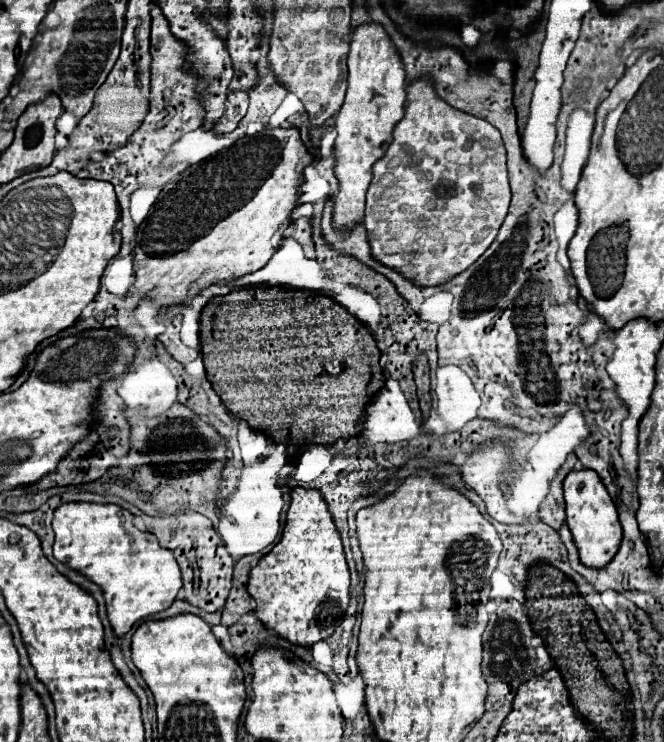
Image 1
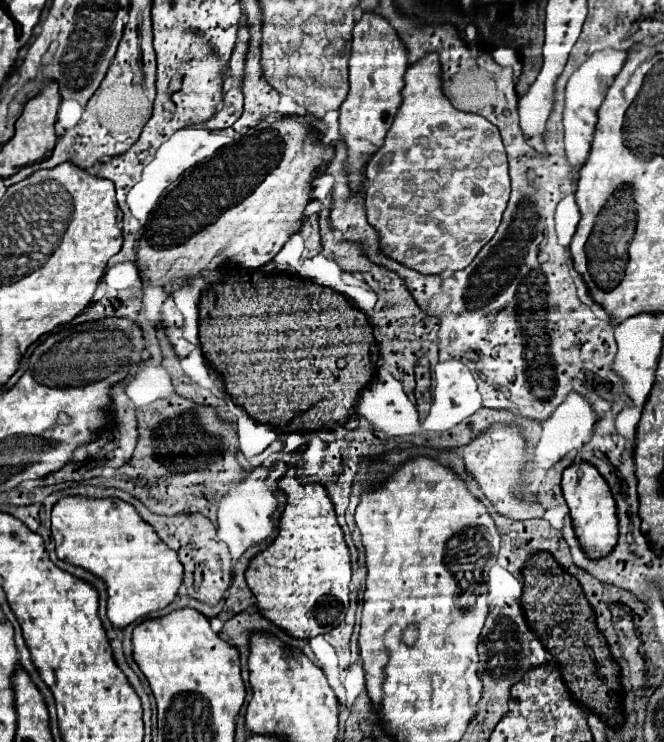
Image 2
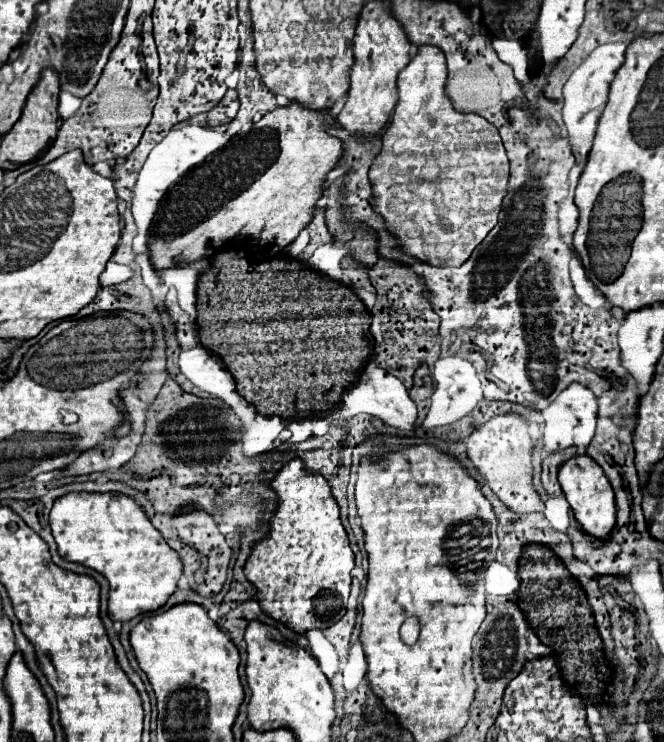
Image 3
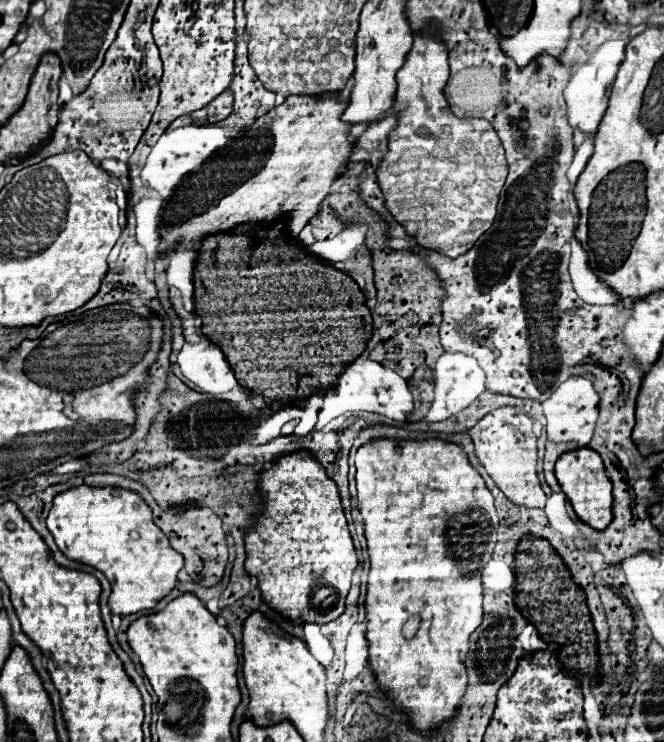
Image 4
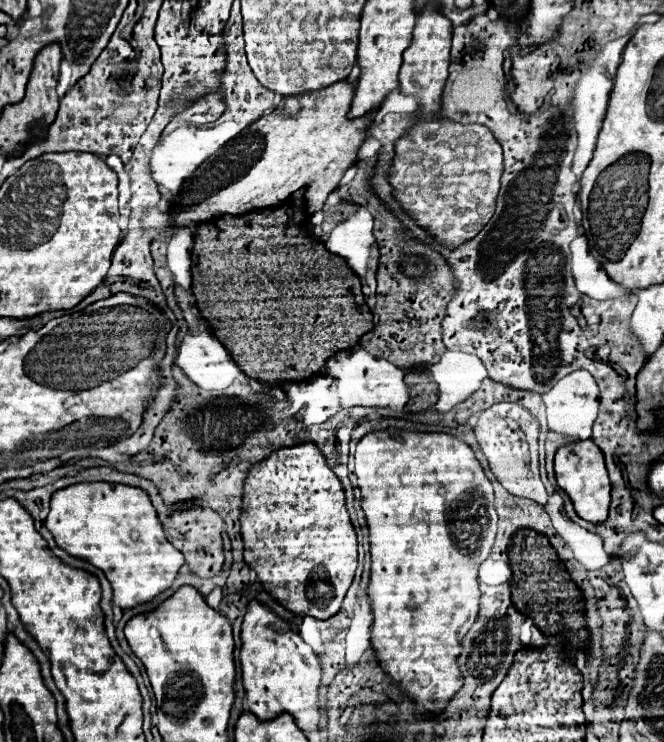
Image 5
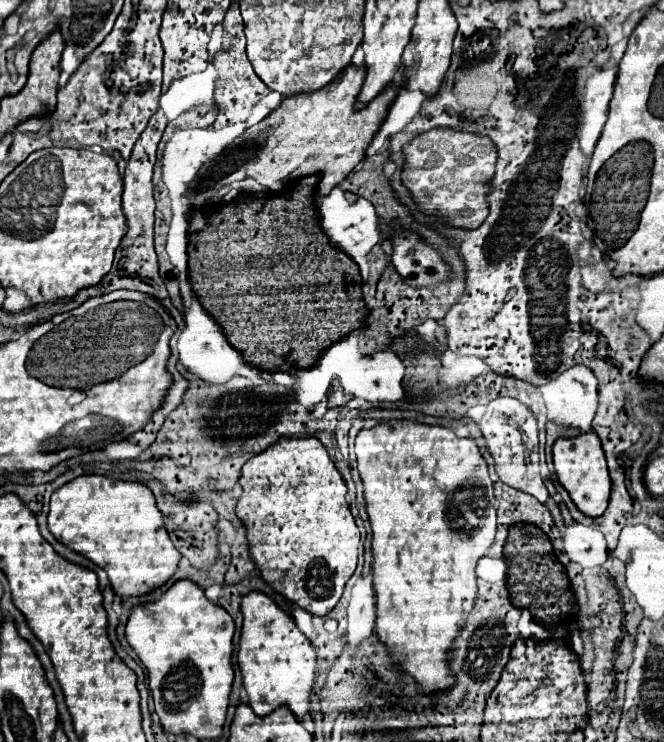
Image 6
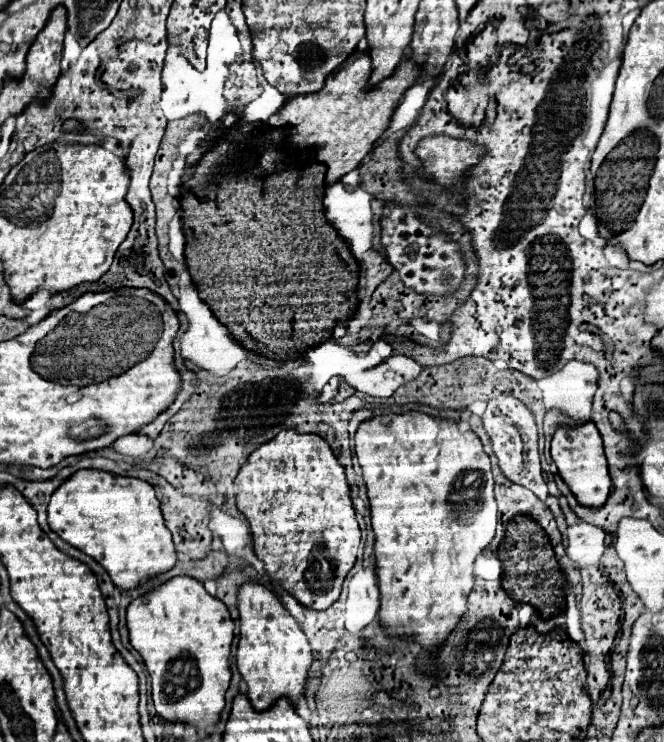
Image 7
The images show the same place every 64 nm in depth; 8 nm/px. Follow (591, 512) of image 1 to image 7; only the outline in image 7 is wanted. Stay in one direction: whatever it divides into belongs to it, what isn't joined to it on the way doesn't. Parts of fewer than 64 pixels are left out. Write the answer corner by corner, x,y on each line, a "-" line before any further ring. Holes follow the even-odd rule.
588,422
578,428
558,428
558,432
552,438
552,460
558,468
558,474
568,484
570,492
576,496
580,506
602,508
606,504
610,494
610,476
602,448
602,438
594,422

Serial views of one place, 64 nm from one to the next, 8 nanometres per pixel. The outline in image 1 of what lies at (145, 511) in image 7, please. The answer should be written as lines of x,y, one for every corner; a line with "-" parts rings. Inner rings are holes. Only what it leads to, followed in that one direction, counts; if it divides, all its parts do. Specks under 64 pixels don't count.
88,502
62,504
52,520
56,534
54,558
76,572
84,568
82,574
102,588
116,636
124,636
136,622
170,608
182,588
180,568
172,552
160,548
156,536
140,532
132,520
134,516
120,506

